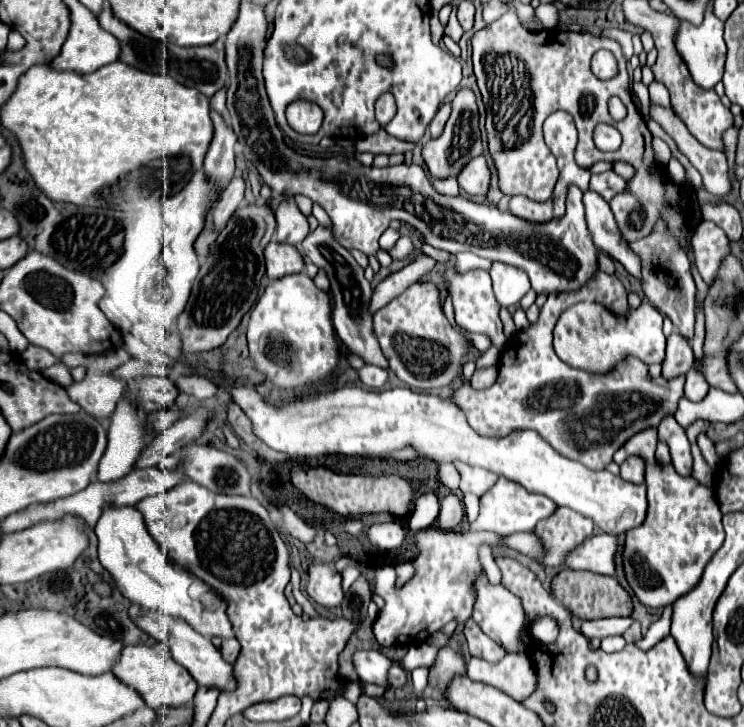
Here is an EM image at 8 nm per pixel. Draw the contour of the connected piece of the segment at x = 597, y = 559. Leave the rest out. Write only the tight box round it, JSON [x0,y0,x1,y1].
[566,534,618,574]

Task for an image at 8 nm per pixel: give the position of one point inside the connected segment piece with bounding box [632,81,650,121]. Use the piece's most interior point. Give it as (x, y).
(641, 90)

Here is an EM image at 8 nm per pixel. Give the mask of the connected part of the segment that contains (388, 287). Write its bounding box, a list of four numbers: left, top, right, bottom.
[370,254,436,312]

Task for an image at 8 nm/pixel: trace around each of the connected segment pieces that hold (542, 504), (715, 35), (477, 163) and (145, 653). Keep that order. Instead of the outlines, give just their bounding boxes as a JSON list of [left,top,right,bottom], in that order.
[[470,476,558,536],[676,6,726,88],[458,156,490,196],[112,646,198,708]]

